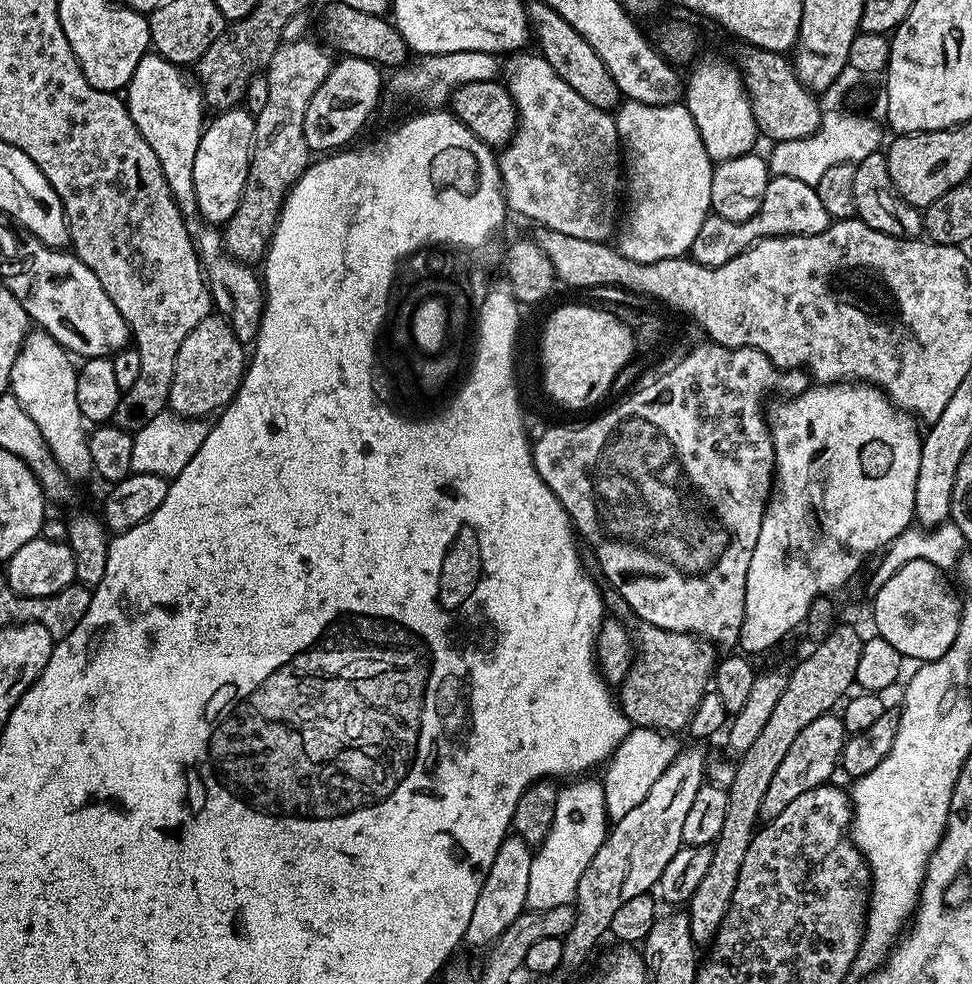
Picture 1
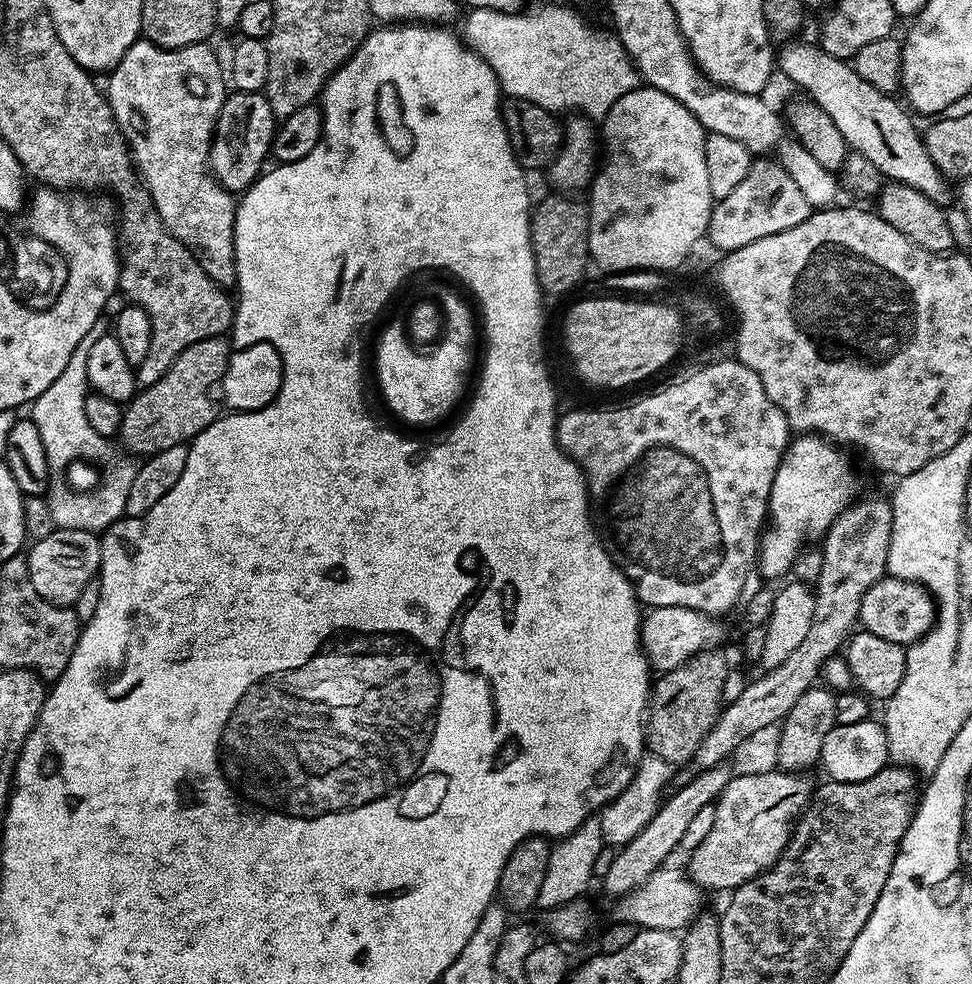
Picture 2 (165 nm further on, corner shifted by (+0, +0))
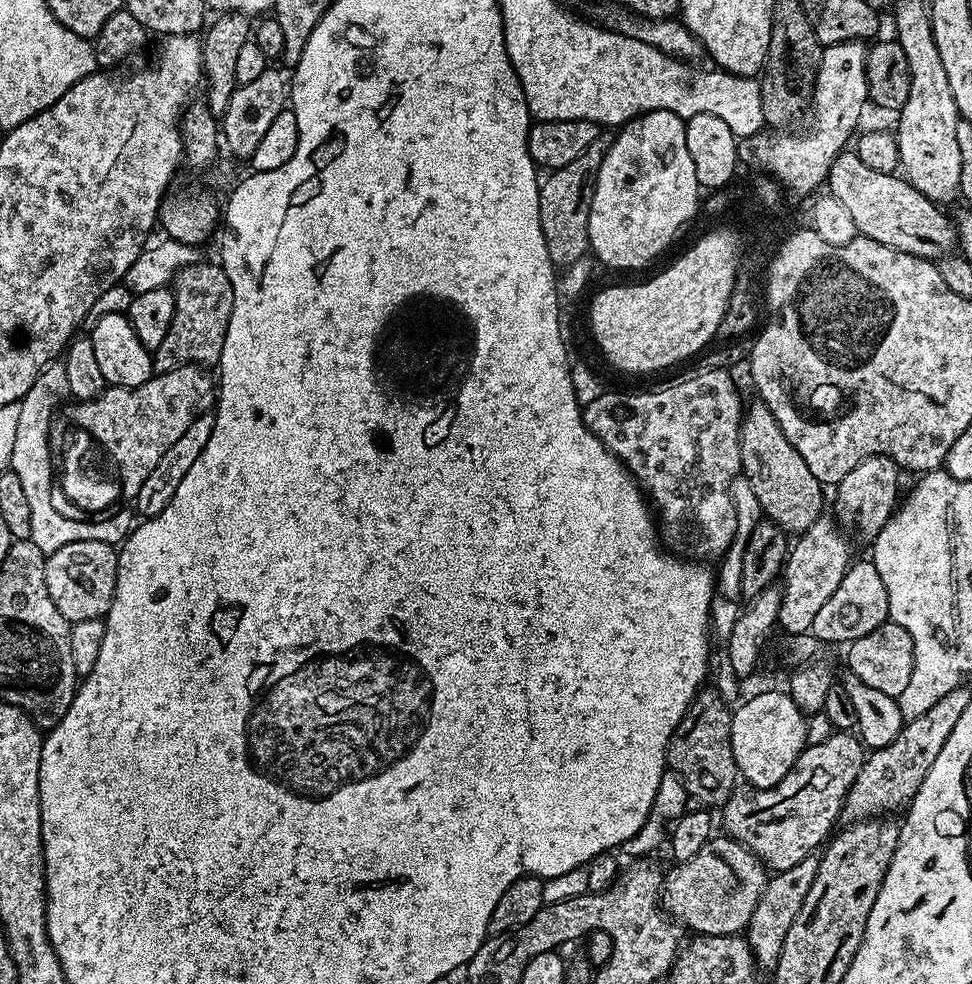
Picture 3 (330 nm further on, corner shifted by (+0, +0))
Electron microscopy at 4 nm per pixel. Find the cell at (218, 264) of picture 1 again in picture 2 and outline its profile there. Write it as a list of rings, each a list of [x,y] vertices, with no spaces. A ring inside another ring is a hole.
[[[139,38],[109,73],[106,95],[112,117],[124,135],[133,155],[133,163],[163,224],[194,252],[196,260],[215,284],[230,288],[235,285],[237,276],[234,250],[237,201],[233,193],[217,183],[211,171],[212,139],[217,118],[228,97],[228,84],[223,65],[221,68],[215,52],[209,46],[205,42],[170,50]]]

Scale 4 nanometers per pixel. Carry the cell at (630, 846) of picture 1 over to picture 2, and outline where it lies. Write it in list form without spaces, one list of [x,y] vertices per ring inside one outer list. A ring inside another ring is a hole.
[[[880,496],[857,499],[836,521],[828,527],[822,537],[822,574],[814,585],[814,622],[806,638],[794,649],[794,654],[782,662],[782,666],[767,669],[757,680],[753,679],[742,690],[735,702],[724,704],[714,726],[702,738],[698,750],[690,761],[696,770],[715,768],[723,765],[731,757],[740,742],[762,726],[780,724],[786,714],[806,694],[808,688],[817,683],[824,663],[837,655],[853,635],[860,619],[863,596],[875,583],[886,576],[888,555],[890,554],[890,534],[892,533],[892,506]]]

